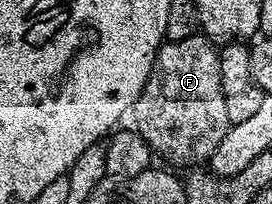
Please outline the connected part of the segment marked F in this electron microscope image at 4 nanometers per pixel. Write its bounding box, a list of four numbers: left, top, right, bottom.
[131,33,231,165]

